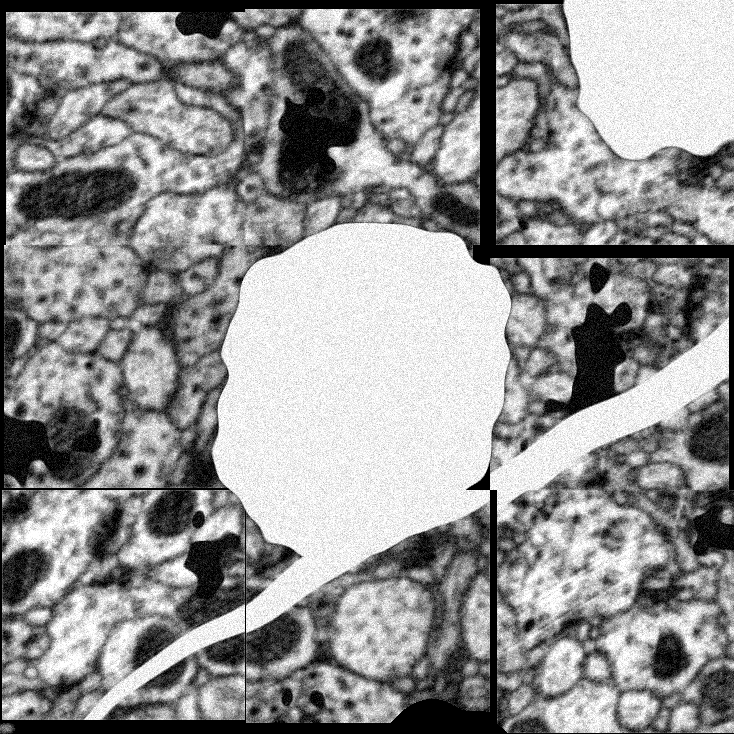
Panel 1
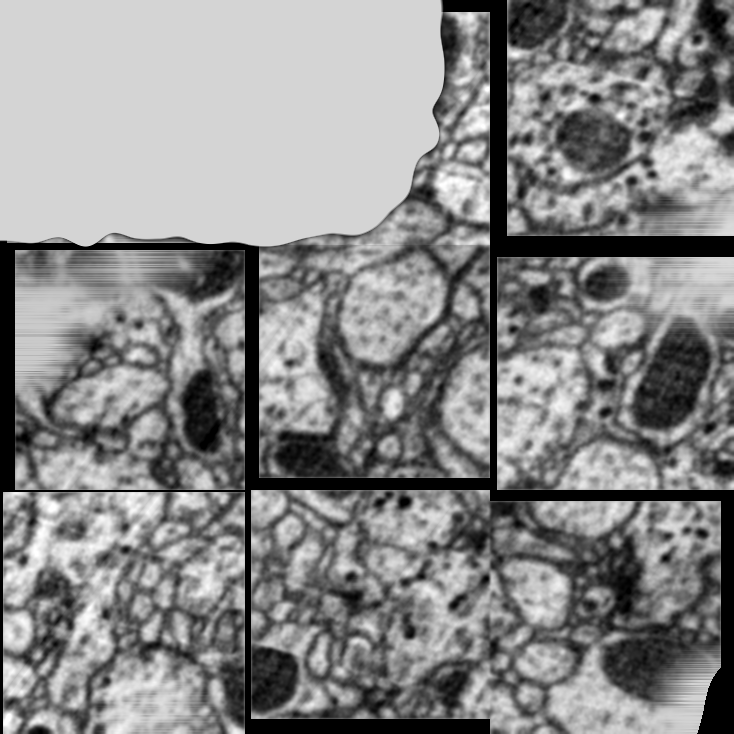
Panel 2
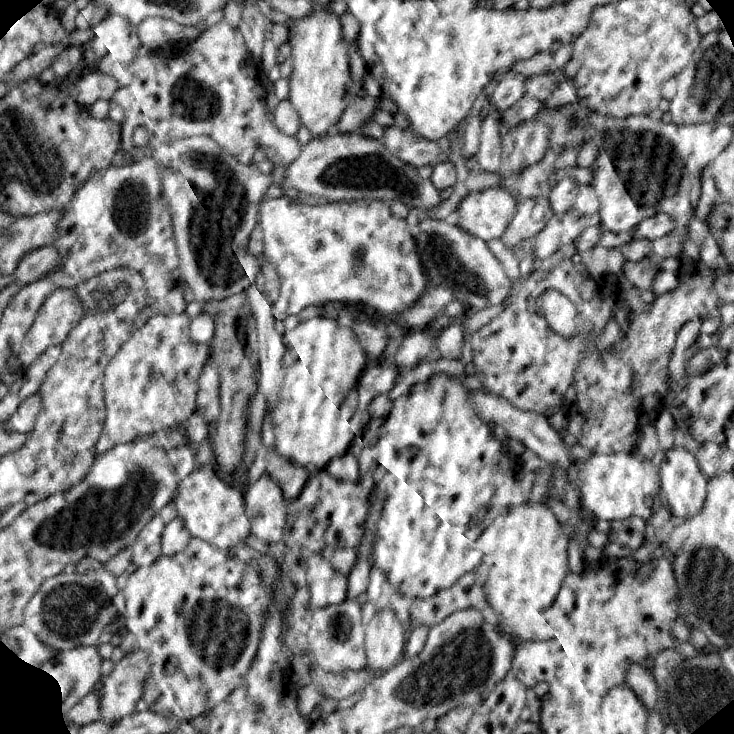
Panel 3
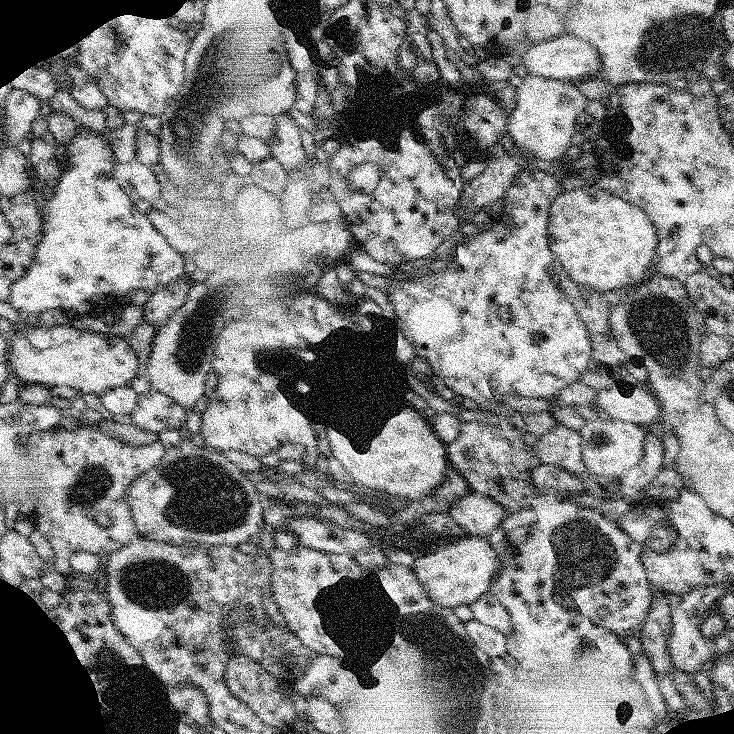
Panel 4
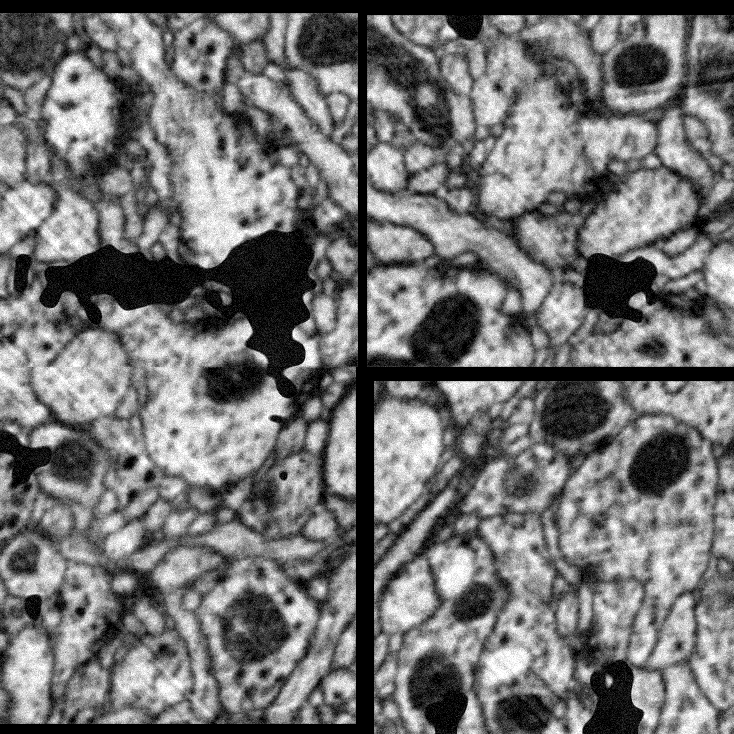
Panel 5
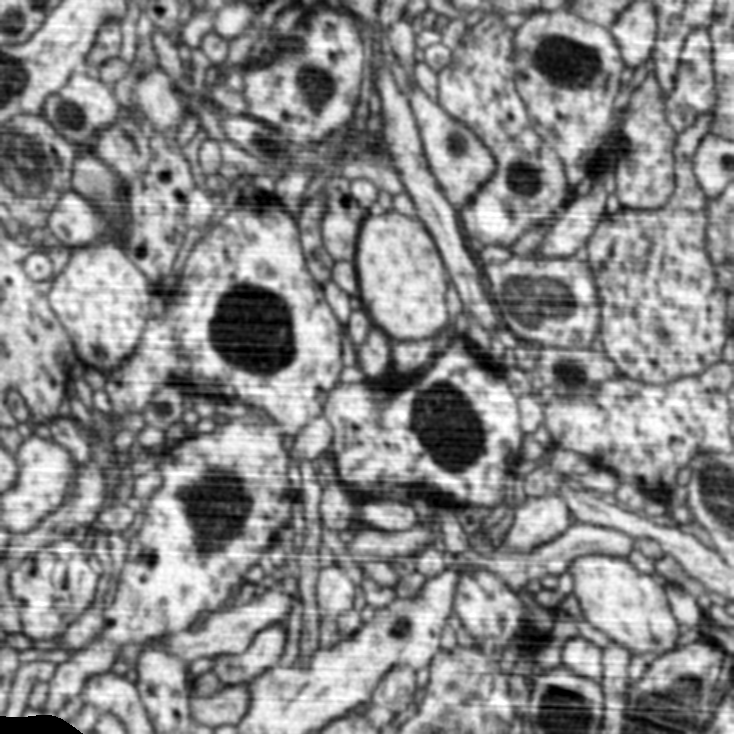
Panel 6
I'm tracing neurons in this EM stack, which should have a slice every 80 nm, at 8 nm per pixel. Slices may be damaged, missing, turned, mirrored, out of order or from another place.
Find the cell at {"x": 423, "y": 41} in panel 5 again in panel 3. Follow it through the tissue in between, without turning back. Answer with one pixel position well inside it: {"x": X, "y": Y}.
{"x": 631, "y": 47}

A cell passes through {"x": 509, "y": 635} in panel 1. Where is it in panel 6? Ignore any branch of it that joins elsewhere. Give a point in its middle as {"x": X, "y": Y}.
{"x": 45, "y": 467}

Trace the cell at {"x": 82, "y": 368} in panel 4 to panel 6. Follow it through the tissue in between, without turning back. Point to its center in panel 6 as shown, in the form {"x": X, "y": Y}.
{"x": 632, "y": 609}

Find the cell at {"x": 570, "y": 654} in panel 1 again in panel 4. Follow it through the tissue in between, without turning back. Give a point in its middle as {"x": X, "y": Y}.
{"x": 560, "y": 57}

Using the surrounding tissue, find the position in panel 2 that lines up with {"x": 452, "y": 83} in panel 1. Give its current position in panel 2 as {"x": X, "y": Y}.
{"x": 84, "y": 349}

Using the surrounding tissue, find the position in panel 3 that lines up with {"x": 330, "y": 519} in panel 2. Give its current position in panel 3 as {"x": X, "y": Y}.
{"x": 512, "y": 275}

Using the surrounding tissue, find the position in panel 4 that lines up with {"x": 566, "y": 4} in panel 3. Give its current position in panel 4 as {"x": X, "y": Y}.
{"x": 68, "y": 105}

